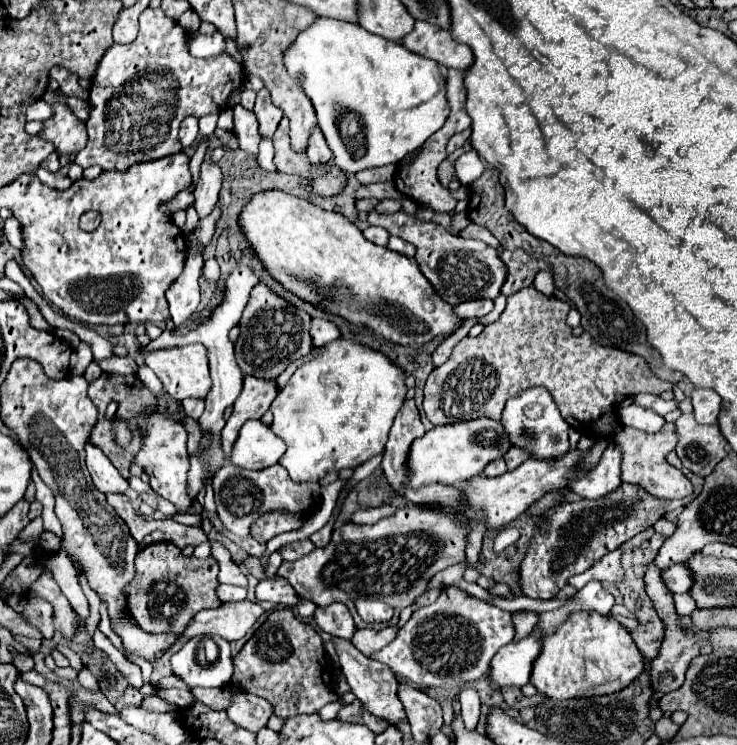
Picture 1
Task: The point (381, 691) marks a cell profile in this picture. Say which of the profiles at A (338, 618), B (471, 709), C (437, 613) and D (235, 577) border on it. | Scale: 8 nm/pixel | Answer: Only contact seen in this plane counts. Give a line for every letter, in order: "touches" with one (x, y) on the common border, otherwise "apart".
A: touches (342, 637)
B: apart
C: touches (389, 668)
D: apart

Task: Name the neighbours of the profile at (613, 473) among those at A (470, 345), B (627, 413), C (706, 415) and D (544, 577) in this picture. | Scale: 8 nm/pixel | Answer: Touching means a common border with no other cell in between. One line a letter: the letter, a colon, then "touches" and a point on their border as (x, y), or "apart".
A: touches (620, 458)
B: apart
C: apart
D: touches (604, 495)

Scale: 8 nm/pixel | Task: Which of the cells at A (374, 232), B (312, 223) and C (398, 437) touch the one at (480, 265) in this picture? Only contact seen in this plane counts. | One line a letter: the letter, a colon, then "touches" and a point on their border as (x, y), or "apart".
A: touches (382, 228)
B: touches (431, 284)
C: apart

